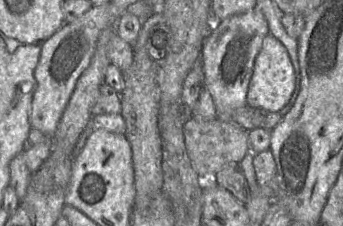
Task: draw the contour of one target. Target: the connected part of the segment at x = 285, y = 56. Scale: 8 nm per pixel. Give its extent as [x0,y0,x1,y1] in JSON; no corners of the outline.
[247,33,295,112]

